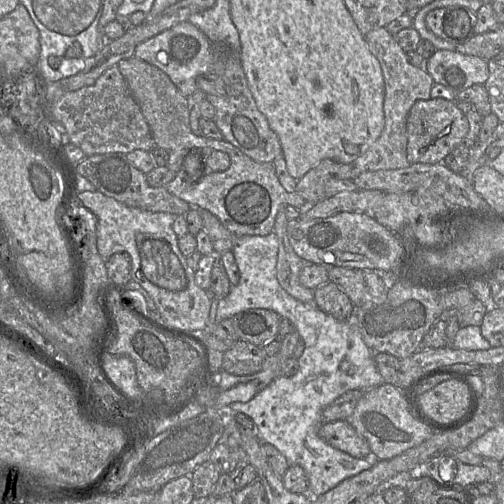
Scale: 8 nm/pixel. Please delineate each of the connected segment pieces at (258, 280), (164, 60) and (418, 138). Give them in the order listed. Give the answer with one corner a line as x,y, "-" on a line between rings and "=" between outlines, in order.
274,232
264,236
235,237
232,253
240,279
237,285
230,286
226,297
218,300
215,321
219,323
241,311
256,308
268,309
287,318
304,342
297,372
291,377
275,378
248,402
234,402
216,410
220,410
226,419
239,412
249,416
262,443
277,448
286,458
288,467
299,465
304,469
308,479
306,494
317,497
373,465
371,457
352,457
319,437
323,409
347,391
372,389
384,383
384,379
376,367
374,352
367,347
352,320
337,320
315,304
296,300
280,286
276,276
278,248
=
189,21
175,26
141,42
135,47
134,57
144,60
163,71
186,98
197,90
198,75
212,72
212,43
=
444,98
416,101
407,117
407,158
409,163
442,163
456,146
463,143
468,131
468,120
455,101

